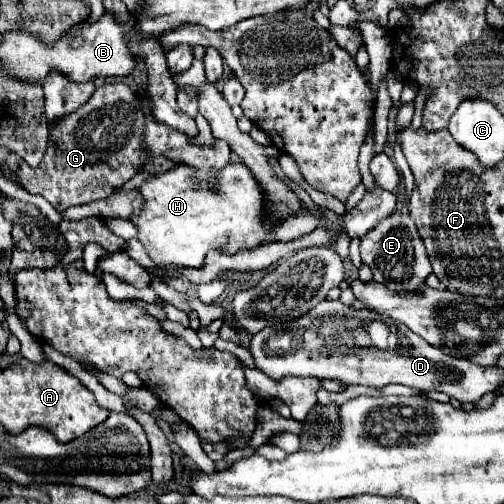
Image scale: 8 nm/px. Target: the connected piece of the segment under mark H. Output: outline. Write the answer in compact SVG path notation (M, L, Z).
M228 163L224 169L216 171L216 191L208 185L198 185L192 175L192 167L178 165L166 173L148 177L140 187L136 187L144 207L128 219L138 227L138 241L158 267L176 265L200 269L210 249L222 249L234 255L236 251L252 249L268 241L290 241L302 237L324 221L322 209L304 207L296 217L288 215L278 225L266 227L264 193L244 163Z

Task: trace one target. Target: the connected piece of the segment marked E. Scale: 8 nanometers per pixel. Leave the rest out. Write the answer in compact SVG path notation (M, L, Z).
M394 211L386 219L382 219L372 231L368 231L362 237L360 253L362 253L362 263L372 269L374 281L386 285L392 291L404 291L404 293L422 291L426 277L432 273L430 259L426 255L426 249L418 235L416 225L412 223L410 217L406 217L398 211Z

